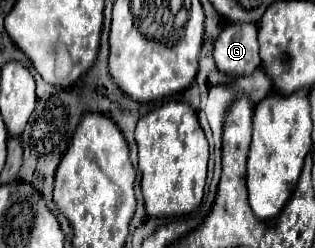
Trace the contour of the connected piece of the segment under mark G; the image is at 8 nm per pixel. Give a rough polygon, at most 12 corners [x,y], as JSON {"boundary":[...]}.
{"boundary":[[229,24],[213,48],[231,76],[261,66],[257,26]]}

